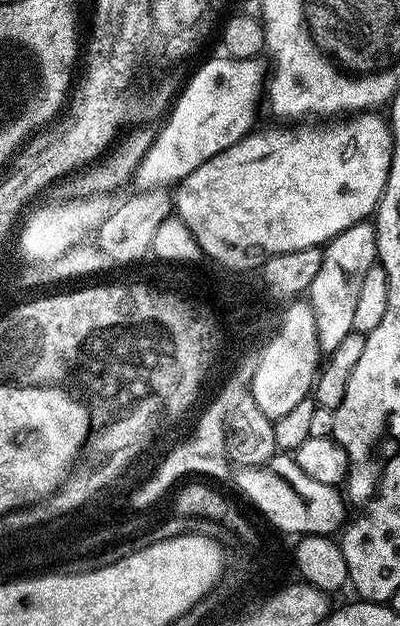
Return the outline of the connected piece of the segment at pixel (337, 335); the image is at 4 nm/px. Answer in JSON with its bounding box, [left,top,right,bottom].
[309,219,378,354]

